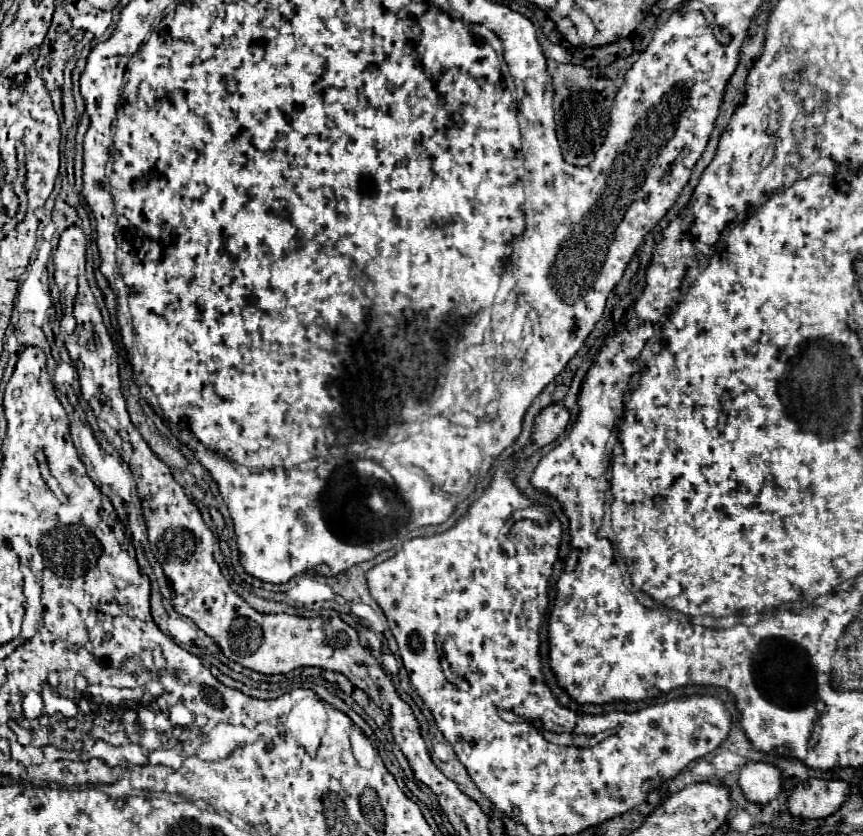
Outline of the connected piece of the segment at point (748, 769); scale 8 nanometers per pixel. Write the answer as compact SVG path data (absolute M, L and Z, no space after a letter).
M749 761L739 775L739 785L751 803L769 803L781 791L781 771L765 761Z

